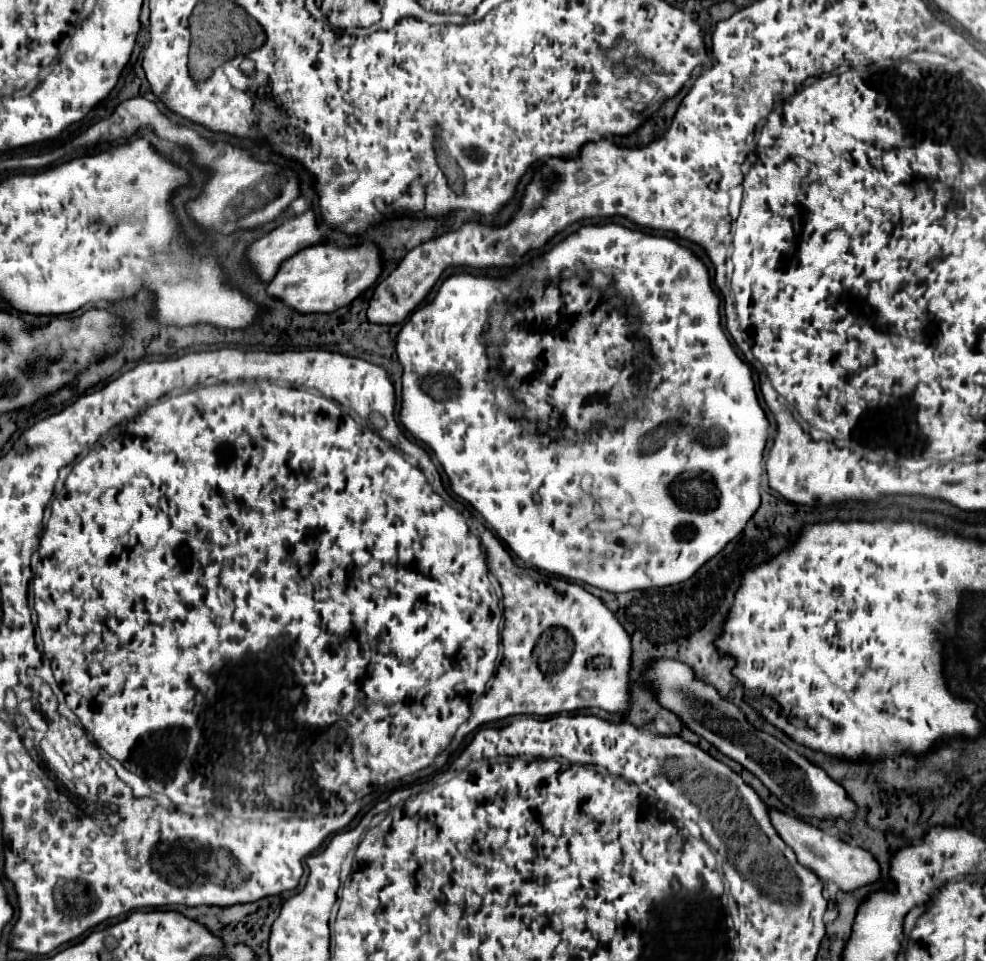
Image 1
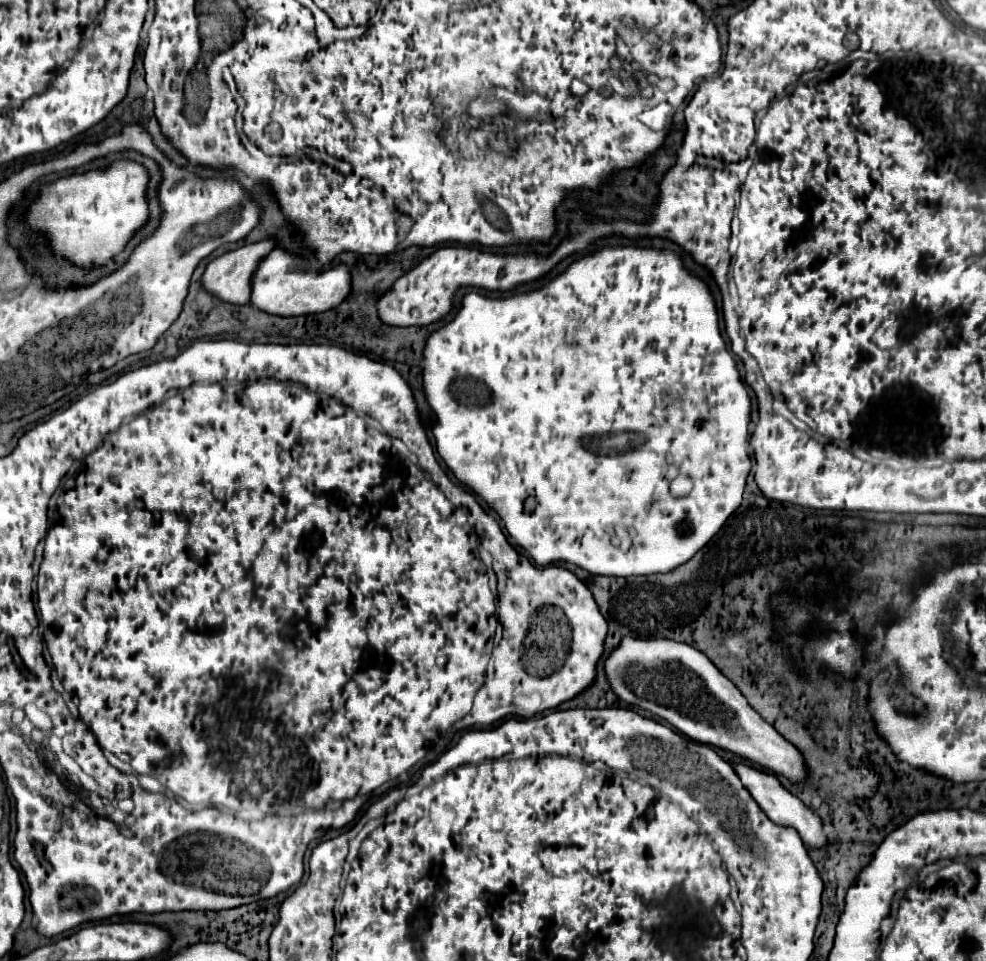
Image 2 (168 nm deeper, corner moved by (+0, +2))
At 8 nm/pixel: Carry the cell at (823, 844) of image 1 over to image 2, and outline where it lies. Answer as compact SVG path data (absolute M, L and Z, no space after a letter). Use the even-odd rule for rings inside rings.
M736 763L734 765L734 771L736 775L740 777L742 785L750 791L750 795L756 799L756 803L762 807L762 811L778 825L788 825L788 827L794 827L800 837L804 839L804 845L806 847L824 847L826 845L826 835L822 833L822 821L816 813L812 813L798 797L794 797L790 791L786 791L778 777L774 773L768 773L764 769L756 769L752 765L746 765L746 763Z

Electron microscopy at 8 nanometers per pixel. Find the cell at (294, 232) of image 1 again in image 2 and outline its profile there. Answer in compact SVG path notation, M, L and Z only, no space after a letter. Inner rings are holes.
M272 239L266 241L258 241L252 245L244 245L236 251L228 251L216 259L212 259L202 275L202 287L212 293L214 297L218 297L224 303L232 303L232 305L246 305L250 301L250 277L252 271L258 267L260 259L264 255L268 255L268 251L272 251L276 247L276 243Z

